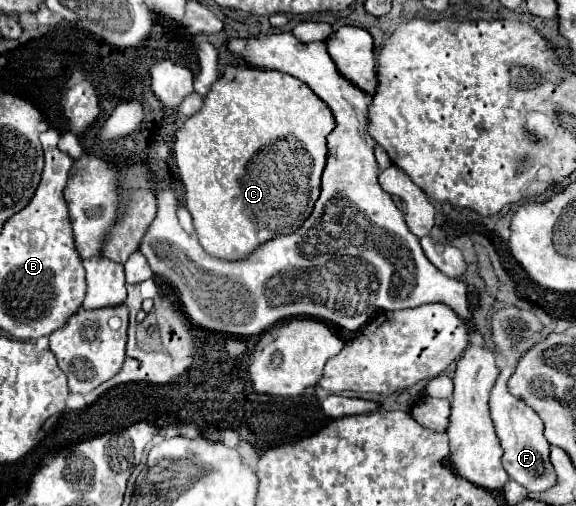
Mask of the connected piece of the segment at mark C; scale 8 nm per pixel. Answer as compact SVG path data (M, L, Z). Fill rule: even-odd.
M228 66L222 72L220 82L216 82L216 86L212 86L212 90L204 96L204 106L194 116L190 116L182 124L182 128L176 132L176 144L174 144L180 180L186 190L186 194L184 194L186 208L192 214L194 228L196 228L202 248L216 258L238 260L275 236L292 234L294 230L298 230L302 226L302 222L310 216L310 212L320 196L320 178L322 178L322 170L326 166L326 154L328 154L326 136L334 130L334 126L336 126L336 122L334 122L328 106L324 106L324 102L320 102L320 98L316 98L316 94L312 94L312 90L308 90L308 86L304 86L304 82L300 82L298 78L292 78L290 74L282 74L276 70L260 70L260 68L252 68L252 66Z

